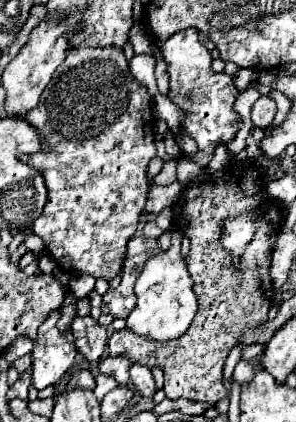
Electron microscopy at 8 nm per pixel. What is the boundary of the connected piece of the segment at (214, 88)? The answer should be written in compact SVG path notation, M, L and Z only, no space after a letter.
M186 28L186 30L176 32L160 46L160 50L164 54L168 74L170 74L168 98L188 114L184 120L184 126L192 134L192 138L196 140L198 148L212 154L214 146L218 142L228 144L238 132L236 124L240 122L240 116L232 110L238 90L232 84L232 76L228 76L224 72L220 72L220 74L212 72L212 68L210 68L212 56L200 44L196 28L194 30Z

